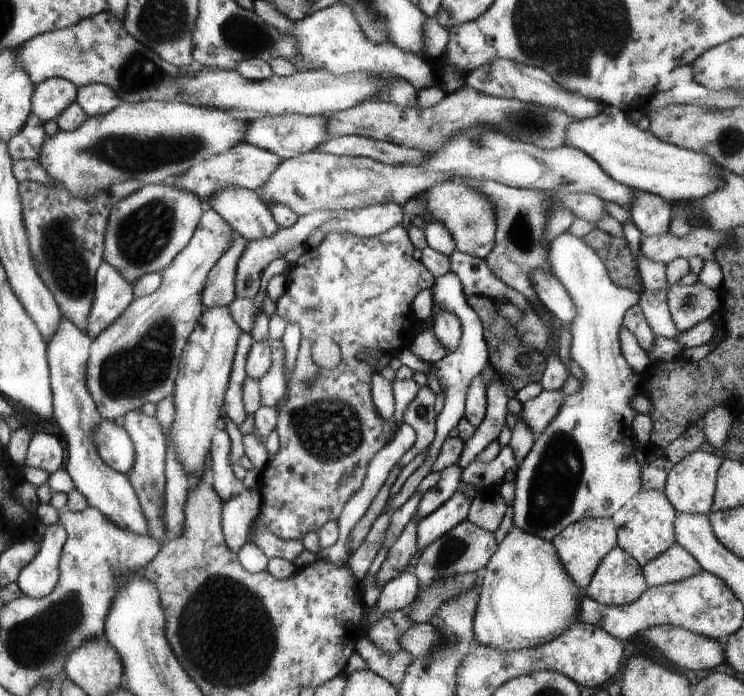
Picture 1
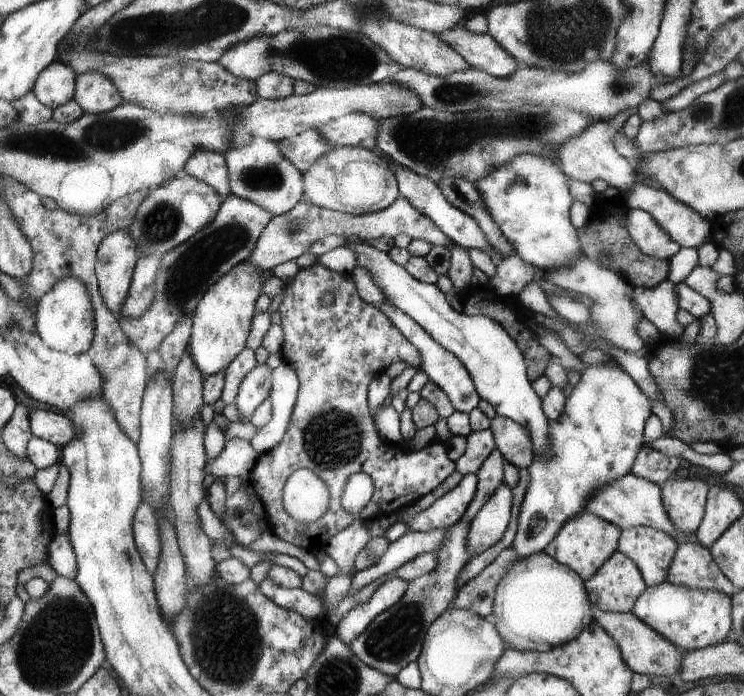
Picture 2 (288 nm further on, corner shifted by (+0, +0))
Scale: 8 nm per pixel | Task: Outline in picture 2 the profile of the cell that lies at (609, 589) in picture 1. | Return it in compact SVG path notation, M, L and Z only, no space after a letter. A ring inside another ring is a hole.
M613 552L585 582L591 606L595 604L601 612L611 614L629 612L645 588L647 584L635 562L621 552Z

